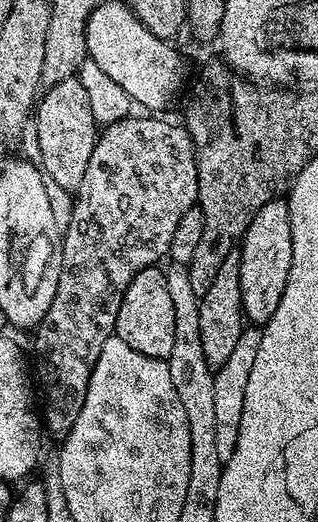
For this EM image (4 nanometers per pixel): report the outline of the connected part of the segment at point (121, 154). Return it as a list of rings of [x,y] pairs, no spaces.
[[[127,116],[117,122],[107,123],[99,131],[94,152],[90,156],[90,164],[86,164],[86,176],[82,176],[82,184],[74,192],[76,203],[72,206],[72,215],[68,218],[68,231],[62,234],[62,249],[58,254],[58,273],[56,275],[56,291],[54,300],[46,312],[46,316],[35,327],[36,334],[36,364],[34,360],[34,378],[38,383],[38,394],[42,399],[44,397],[44,408],[42,404],[42,426],[45,431],[48,430],[57,436],[63,436],[74,428],[74,420],[78,420],[78,412],[82,412],[82,404],[86,404],[86,392],[90,388],[90,376],[94,372],[94,364],[102,352],[102,344],[113,337],[118,320],[119,301],[124,296],[124,289],[142,272],[147,266],[157,265],[160,257],[167,255],[171,248],[171,240],[174,238],[174,232],[178,229],[179,221],[186,215],[186,210],[197,205],[198,196],[198,168],[196,167],[196,149],[190,140],[188,131],[183,125],[167,122],[164,116],[144,116],[148,118],[136,118],[137,116]]]

